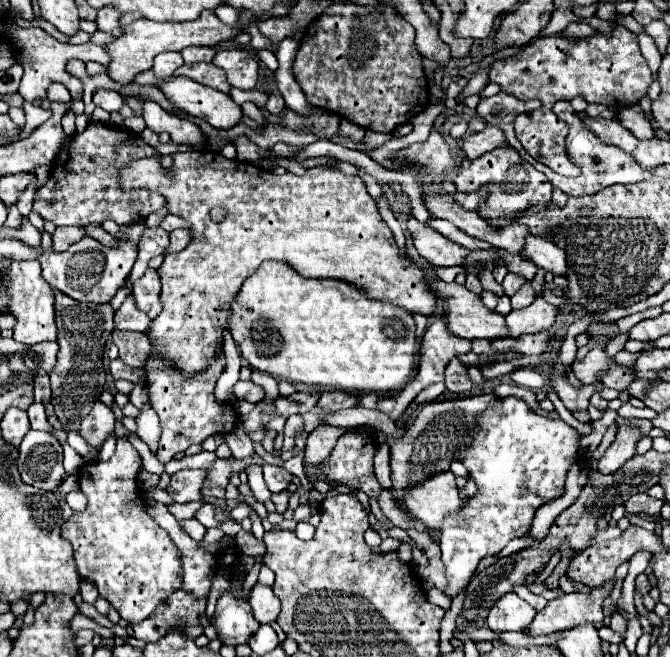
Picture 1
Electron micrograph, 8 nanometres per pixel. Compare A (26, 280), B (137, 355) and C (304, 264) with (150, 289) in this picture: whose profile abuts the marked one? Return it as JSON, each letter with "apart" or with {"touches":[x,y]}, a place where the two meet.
{"A":"apart","B":"apart","C":{"touches":[159,295]}}

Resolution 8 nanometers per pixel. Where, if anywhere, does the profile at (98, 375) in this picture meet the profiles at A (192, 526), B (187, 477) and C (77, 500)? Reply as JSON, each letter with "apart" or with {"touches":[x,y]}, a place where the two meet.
{"A":"apart","B":"apart","C":"apart"}

